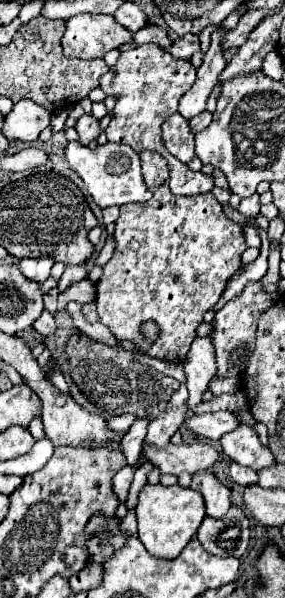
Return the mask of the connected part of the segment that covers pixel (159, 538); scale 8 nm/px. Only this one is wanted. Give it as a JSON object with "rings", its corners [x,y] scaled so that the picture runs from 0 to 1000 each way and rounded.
{"rings":[[[505,811],[477,844],[484,865],[484,898],[512,921],[561,935],[618,935],[639,918],[688,895],[709,868],[723,865],[716,834],[681,818],[653,818],[639,811]]]}

